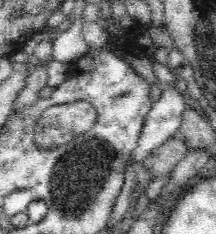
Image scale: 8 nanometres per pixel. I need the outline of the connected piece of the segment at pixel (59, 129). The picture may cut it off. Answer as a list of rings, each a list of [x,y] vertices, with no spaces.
[[[88,100],[49,106],[35,124],[33,143],[41,151],[56,150],[93,128],[97,119],[98,112]]]

